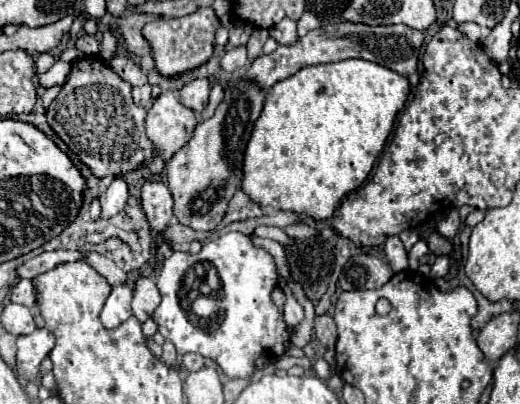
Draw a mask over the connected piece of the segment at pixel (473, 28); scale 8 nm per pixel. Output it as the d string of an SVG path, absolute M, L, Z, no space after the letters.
M460 23L458 29L460 29L470 41L476 41L476 43L484 41L484 39L488 37L488 33L490 33L488 27L480 27L480 25L476 25L476 23Z

